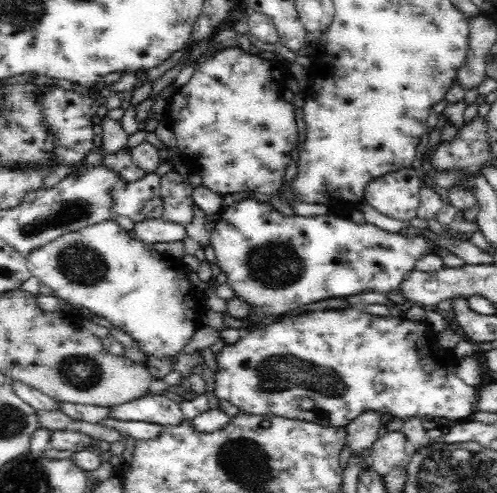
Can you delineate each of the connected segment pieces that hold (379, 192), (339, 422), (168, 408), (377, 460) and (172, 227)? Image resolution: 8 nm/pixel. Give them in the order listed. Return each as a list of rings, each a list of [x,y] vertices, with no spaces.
[[[402,168],[378,176],[364,187],[362,202],[384,216],[415,220],[421,191],[416,174],[414,168]]]
[[[359,307],[346,308],[346,310],[316,310],[316,312],[302,312],[294,316],[286,316],[282,320],[276,320],[268,326],[263,326],[255,332],[247,333],[235,344],[225,344],[221,350],[215,353],[216,370],[214,371],[214,388],[212,396],[216,400],[230,403],[234,409],[244,414],[253,414],[254,416],[279,415],[284,420],[301,420],[310,424],[317,424],[322,428],[345,428],[350,422],[353,422],[366,414],[366,412],[377,412],[379,416],[388,416],[391,420],[406,420],[407,418],[418,418],[425,421],[426,417],[438,417],[442,420],[448,418],[451,422],[462,422],[469,420],[472,411],[476,410],[476,400],[478,389],[468,386],[456,373],[459,360],[454,353],[454,349],[445,349],[438,341],[437,332],[422,321],[414,321],[401,316],[374,316],[367,312],[358,312]]]
[[[151,393],[143,398],[112,408],[114,408],[114,410],[111,412],[110,417],[119,421],[146,422],[148,424],[156,424],[158,426],[166,427],[178,426],[178,424],[182,424],[185,420],[184,413],[180,410],[179,404],[164,398],[161,395],[157,396]]]
[[[383,431],[381,437],[372,444],[372,469],[380,477],[385,477],[396,468],[407,467],[410,456],[404,449],[402,431]]]
[[[152,218],[134,224],[136,238],[149,246],[158,244],[158,242],[176,242],[183,240],[185,236],[185,227],[180,224],[174,224],[162,218]]]

